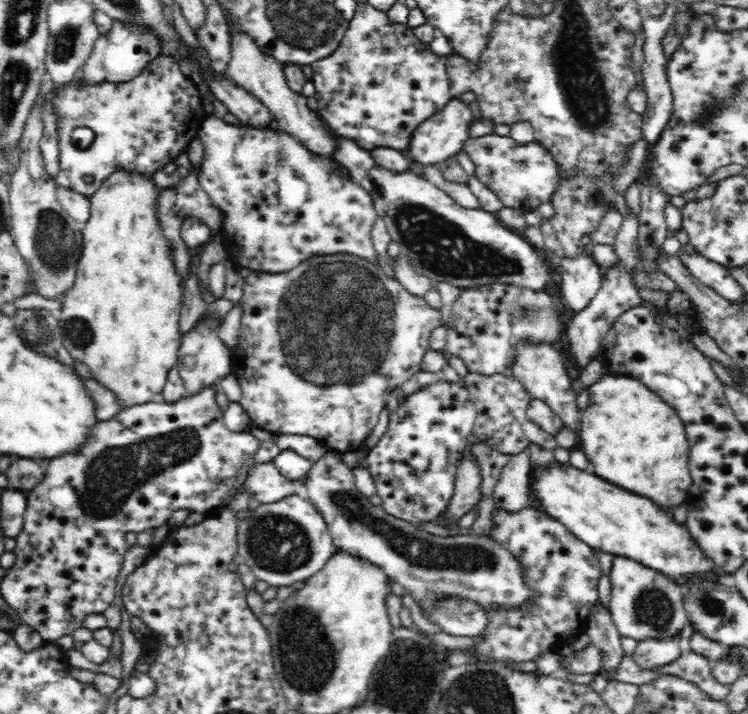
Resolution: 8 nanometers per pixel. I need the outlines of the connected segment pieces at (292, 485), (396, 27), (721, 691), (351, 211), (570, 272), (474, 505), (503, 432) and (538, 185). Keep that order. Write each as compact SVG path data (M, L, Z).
M273 461L256 465L249 474L250 480L246 482L248 491L254 496L260 503L268 504L276 502L281 498L292 496L293 494L308 496L308 487L306 482L308 478L305 476L298 476L298 478L288 478L284 476L279 468L273 463Z
M357 2L355 14L352 16L350 23L348 23L348 28L346 28L344 36L340 38L338 46L336 46L330 54L326 54L322 56L322 58L318 58L318 60L314 60L314 62L309 64L313 70L311 79L315 84L315 92L318 92L317 103L319 105L317 108L319 108L319 112L321 112L321 117L324 118L326 124L332 128L334 132L337 132L340 136L353 138L360 146L366 147L370 151L379 147L390 147L408 152L415 130L437 110L444 108L444 104L453 97L451 93L451 78L447 67L449 56L450 51L437 52L434 51L434 47L430 46L430 43L422 42L414 34L413 29L406 23L392 21L392 19L388 17L388 12L378 10L368 2Z
M684 648L680 658L648 669L653 673L678 674L697 684L712 698L725 698L730 692L730 682L720 682L713 675L714 661L693 653L689 648Z
M205 116L200 122L197 134L204 145L204 156L199 166L199 183L200 186L208 193L212 204L215 204L221 210L222 224L215 231L219 236L222 244L227 250L229 258L236 264L242 267L248 267L252 271L264 272L284 272L296 268L302 261L306 261L314 255L320 254L336 254L346 253L355 254L368 260L373 260L377 263L375 256L376 251L371 239L371 232L379 217L376 210L372 195L354 178L351 177L349 171L343 168L340 162L332 157L326 157L308 149L306 144L294 138L287 130L279 127L278 130L266 126L252 126L251 124L240 123L240 126L229 124L215 116Z
M580 248L576 254L565 254L558 264L562 300L571 313L582 310L601 287L604 267Z
M470 459L462 460L455 474L455 484L448 504L444 504L444 508L436 514L432 522L438 526L449 526L468 511L480 509L478 503L480 480L478 465Z
M482 373L468 374L460 381L469 392L469 397L474 403L476 419L473 425L473 434L484 444L504 454L518 454L528 444L522 425L527 422L528 404L533 396L512 375L496 373L486 375Z
M492 132L476 138L470 137L463 151L475 163L478 180L496 194L503 206L527 213L541 203L549 202L556 186L556 163L540 143L531 141L522 145L511 137Z

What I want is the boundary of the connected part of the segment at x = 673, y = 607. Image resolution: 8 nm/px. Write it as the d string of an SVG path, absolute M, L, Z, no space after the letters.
M619 554L613 555L608 575L611 586L609 609L622 637L638 642L649 637L676 633L686 624L685 590L670 577Z

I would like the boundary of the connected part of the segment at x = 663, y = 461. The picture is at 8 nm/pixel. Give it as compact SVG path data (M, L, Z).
M604 375L592 384L590 401L582 411L579 448L593 464L594 473L627 490L632 490L671 509L686 501L693 484L691 475L691 442L688 427L678 408L662 399L642 380L631 375Z

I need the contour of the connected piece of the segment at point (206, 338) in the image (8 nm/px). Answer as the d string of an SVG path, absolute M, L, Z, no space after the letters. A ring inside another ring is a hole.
M218 314L202 315L194 324L192 330L181 334L179 350L177 352L177 368L186 383L186 389L190 395L198 394L203 389L220 379L231 374L231 365L233 360L233 349L228 348L226 344L218 337L220 336L220 325L222 319Z

